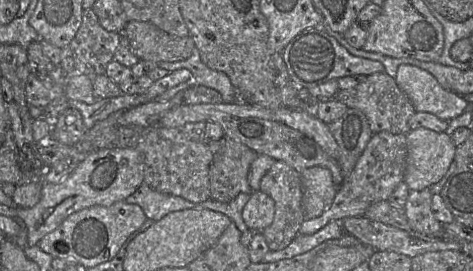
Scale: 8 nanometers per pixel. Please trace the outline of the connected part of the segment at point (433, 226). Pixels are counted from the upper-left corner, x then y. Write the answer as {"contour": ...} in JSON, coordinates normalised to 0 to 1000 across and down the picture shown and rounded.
{"contour":[[[905,694],[865,697],[854,775],[871,852],[903,871],[930,871],[937,834],[913,790],[911,727],[913,716]]]}

